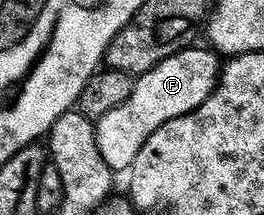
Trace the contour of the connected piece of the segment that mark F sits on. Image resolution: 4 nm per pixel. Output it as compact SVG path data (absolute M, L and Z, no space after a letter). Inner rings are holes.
M187 47L178 53L168 55L156 67L137 74L134 77L132 95L120 103L120 107L112 107L108 115L98 118L94 126L96 147L100 147L100 155L104 155L104 163L115 171L129 170L132 159L136 159L136 151L144 147L144 139L160 127L160 123L168 123L168 119L176 119L204 103L218 82L220 68L219 54L213 48L194 49Z

